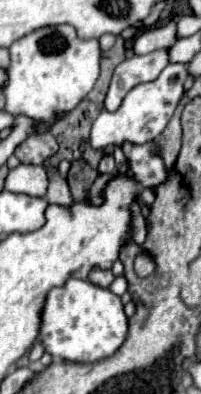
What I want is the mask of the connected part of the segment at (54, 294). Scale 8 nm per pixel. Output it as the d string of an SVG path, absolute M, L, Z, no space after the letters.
M68 279L62 287L54 287L48 293L42 311L40 339L52 357L62 357L64 361L74 363L94 363L106 359L122 345L126 331L128 319L124 315L124 307L120 297L110 289L96 287L94 283L82 279Z

